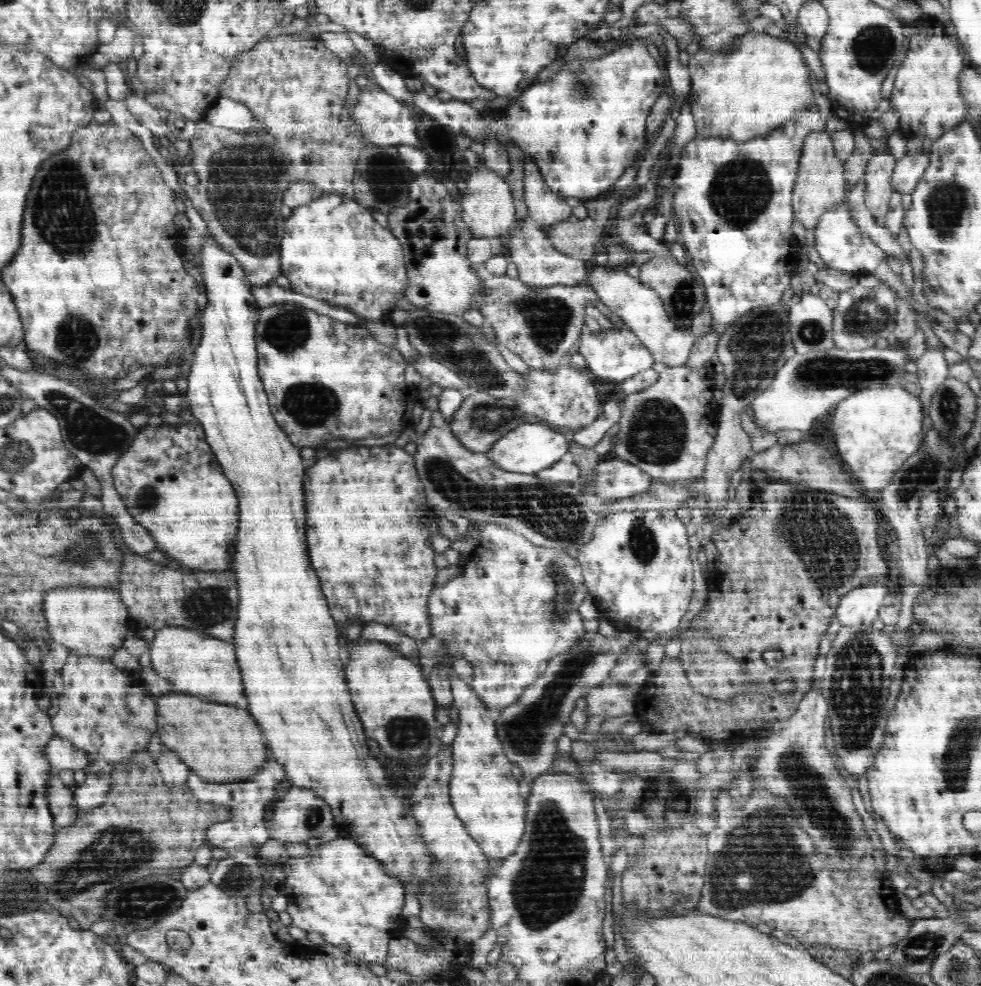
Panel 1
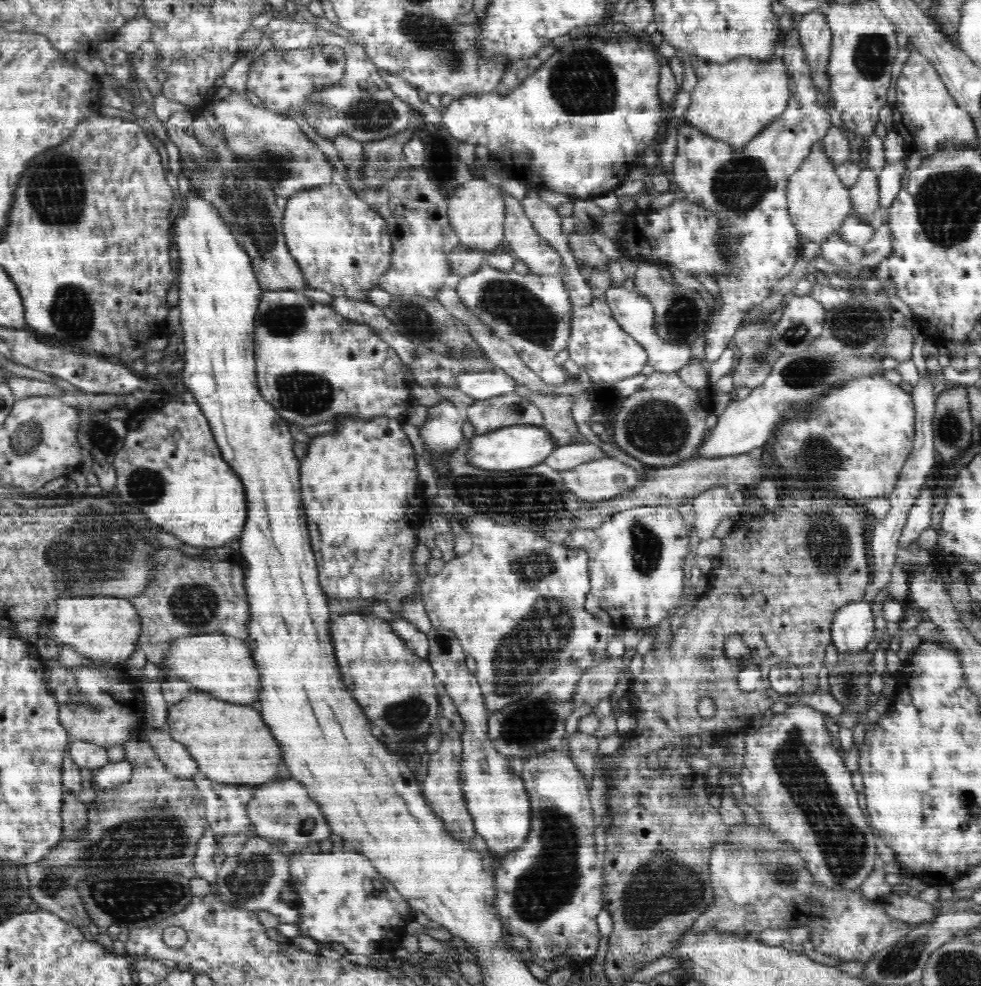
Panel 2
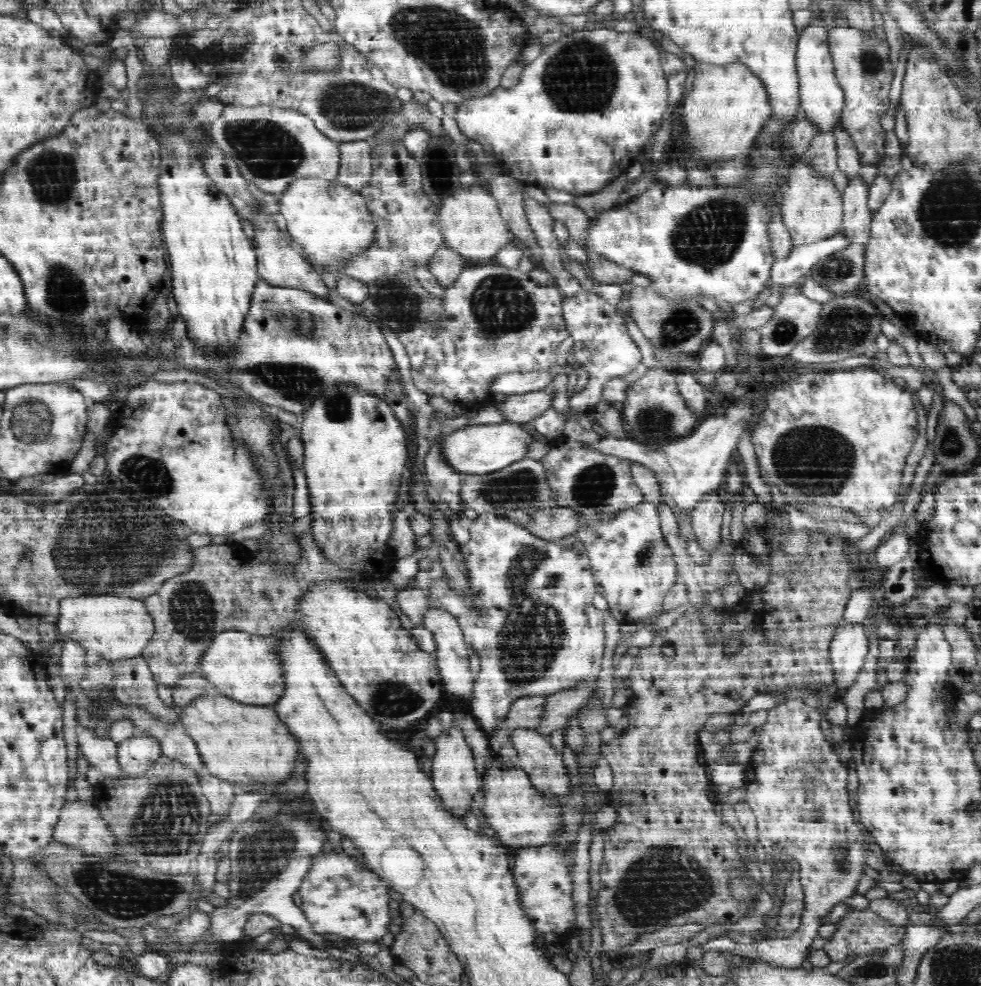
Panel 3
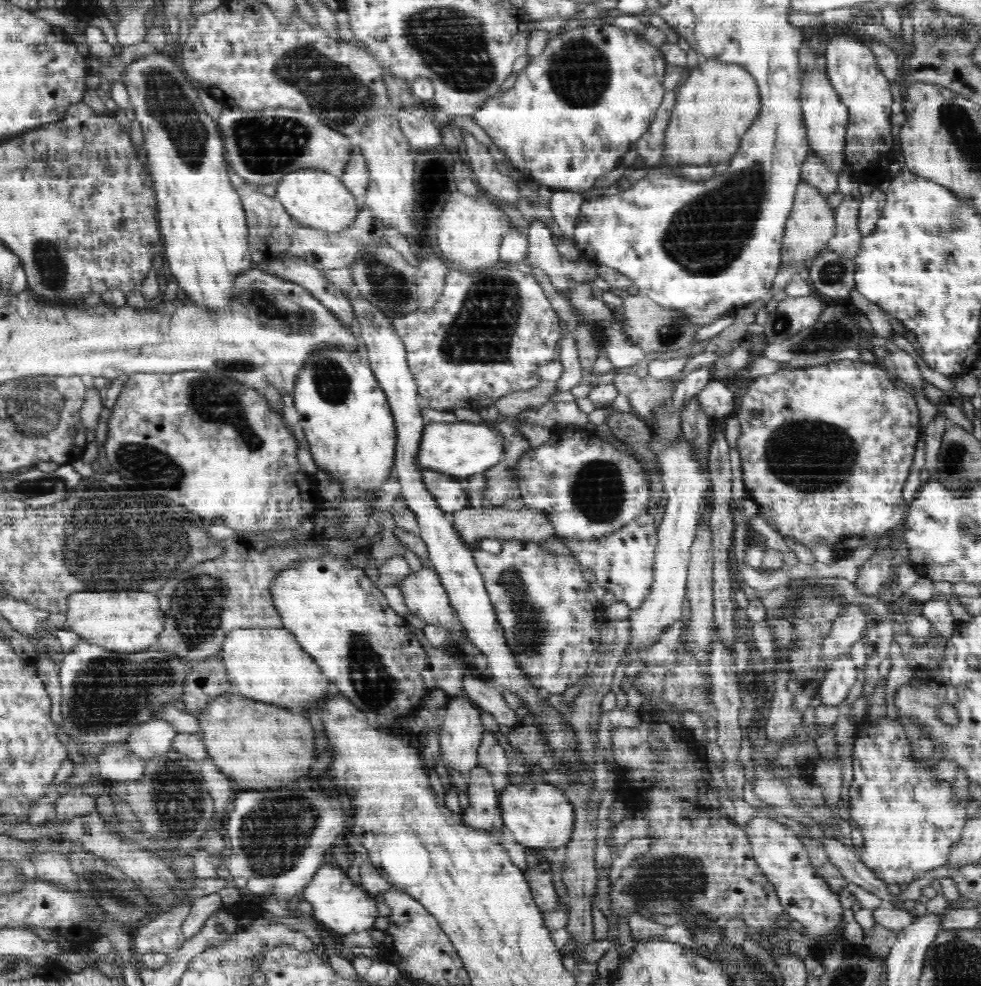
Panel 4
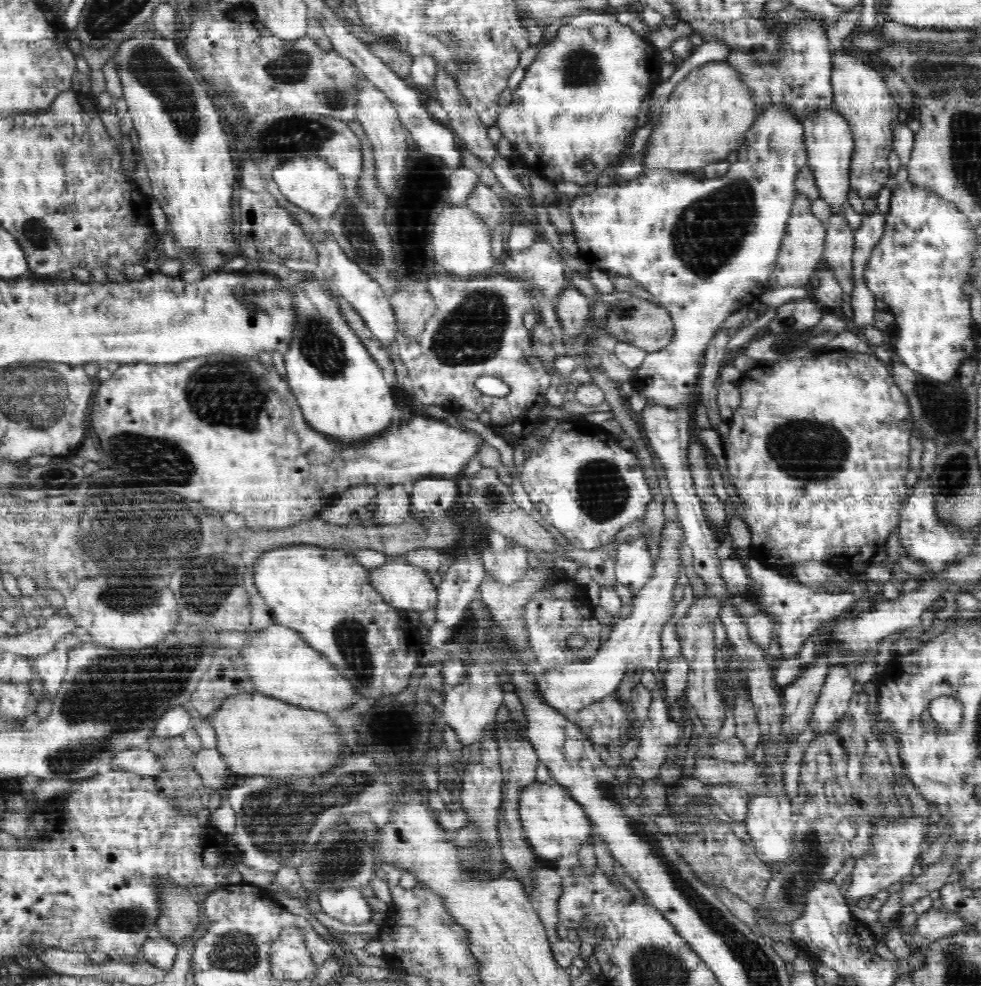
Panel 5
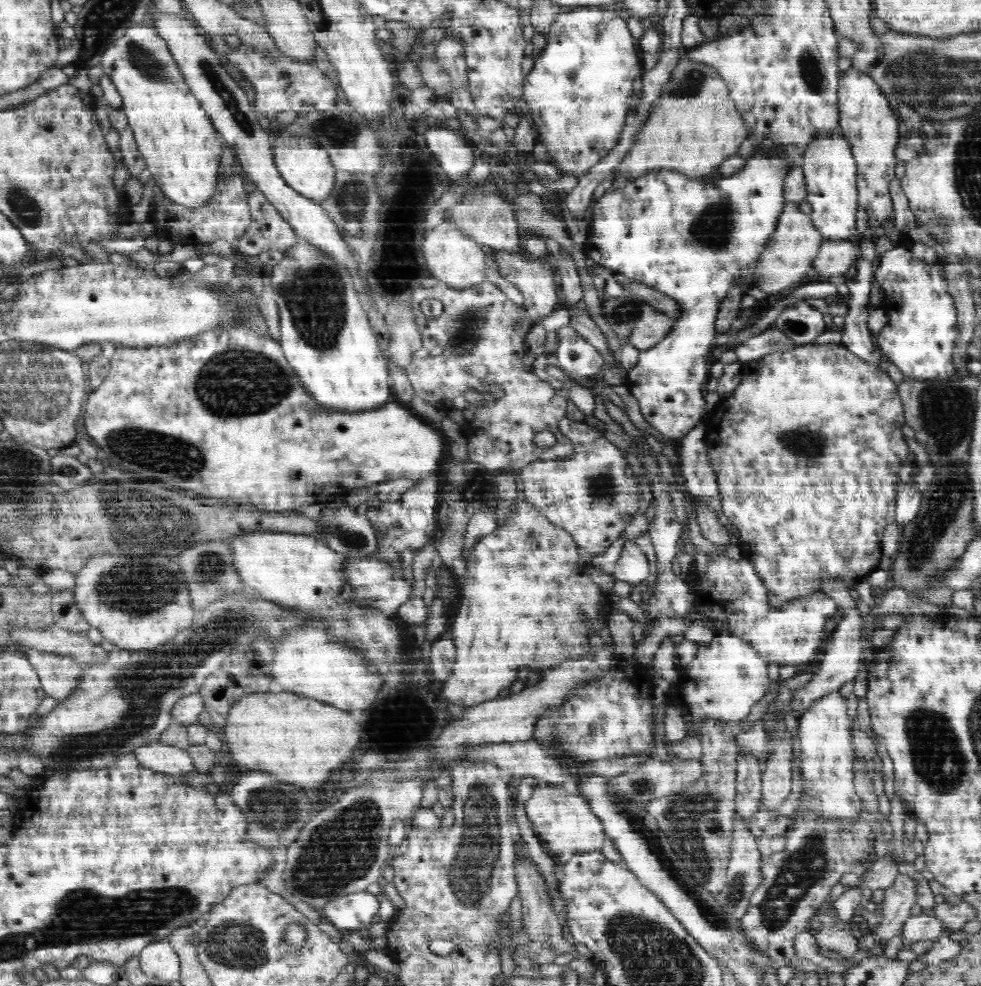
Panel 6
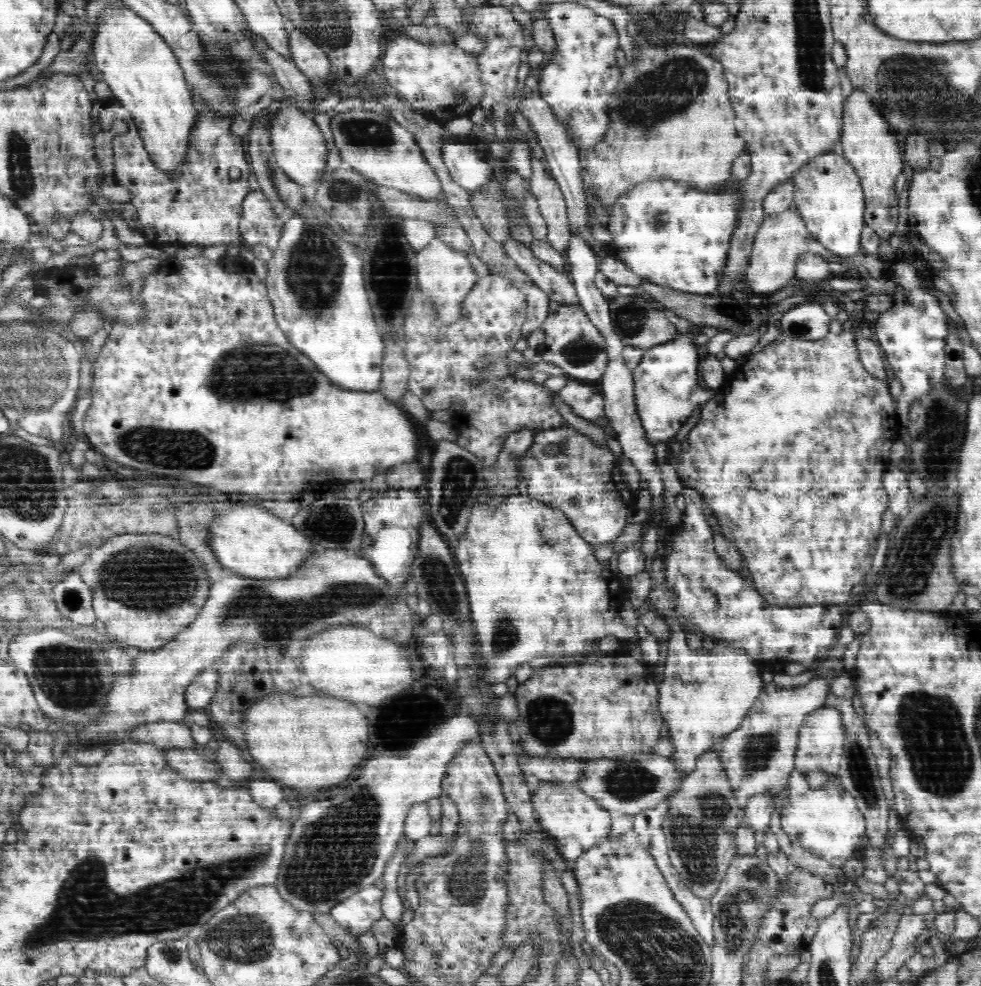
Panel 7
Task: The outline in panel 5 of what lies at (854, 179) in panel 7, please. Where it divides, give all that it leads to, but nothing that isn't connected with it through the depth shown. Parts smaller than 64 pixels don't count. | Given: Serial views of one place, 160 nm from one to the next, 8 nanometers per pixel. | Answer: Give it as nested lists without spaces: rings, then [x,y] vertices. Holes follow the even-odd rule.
[[[833,108],[819,110],[805,118],[804,142],[806,145],[807,166],[812,169],[816,187],[820,191],[820,198],[830,203],[832,214],[842,214],[842,203],[848,198],[850,190],[851,158],[854,150],[854,137],[850,132],[848,121],[844,120],[842,114],[837,113]]]

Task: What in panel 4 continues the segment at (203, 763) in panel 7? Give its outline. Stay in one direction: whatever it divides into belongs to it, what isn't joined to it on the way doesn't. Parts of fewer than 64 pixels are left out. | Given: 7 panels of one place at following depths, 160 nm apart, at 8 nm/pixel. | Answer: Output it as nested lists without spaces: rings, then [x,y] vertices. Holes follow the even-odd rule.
[[[124,743],[102,748],[97,754],[95,768],[105,780],[122,782],[138,780],[144,774],[145,764],[146,761],[134,756]]]

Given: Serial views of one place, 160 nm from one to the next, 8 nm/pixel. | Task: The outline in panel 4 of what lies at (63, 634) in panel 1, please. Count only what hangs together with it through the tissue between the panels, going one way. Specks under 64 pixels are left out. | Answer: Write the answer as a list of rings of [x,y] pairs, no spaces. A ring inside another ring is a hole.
[[[76,592],[68,597],[66,620],[68,629],[81,639],[108,650],[132,653],[156,644],[159,634],[163,632],[164,612],[158,608],[156,594],[148,592]]]

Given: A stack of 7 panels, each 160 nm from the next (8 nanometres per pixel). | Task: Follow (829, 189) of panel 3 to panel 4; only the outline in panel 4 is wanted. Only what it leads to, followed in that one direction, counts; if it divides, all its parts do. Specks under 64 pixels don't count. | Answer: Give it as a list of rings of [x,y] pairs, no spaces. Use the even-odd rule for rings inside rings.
[[[801,180],[795,192],[793,208],[788,215],[782,240],[782,263],[808,262],[827,250],[827,242],[835,230],[834,211],[828,203],[828,197],[820,194],[816,187]]]

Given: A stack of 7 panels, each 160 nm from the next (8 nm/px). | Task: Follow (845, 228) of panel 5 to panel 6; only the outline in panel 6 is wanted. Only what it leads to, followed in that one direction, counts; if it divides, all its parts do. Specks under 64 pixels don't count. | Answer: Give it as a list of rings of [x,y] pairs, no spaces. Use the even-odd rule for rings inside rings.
[[[823,240],[814,262],[813,274],[822,276],[842,276],[858,258],[859,248],[857,240],[836,241]]]

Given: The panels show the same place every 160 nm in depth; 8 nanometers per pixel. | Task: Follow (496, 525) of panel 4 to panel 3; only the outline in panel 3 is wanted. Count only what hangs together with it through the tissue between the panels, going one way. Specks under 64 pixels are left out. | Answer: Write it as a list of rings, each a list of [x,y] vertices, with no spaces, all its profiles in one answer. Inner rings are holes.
[[[557,506],[546,508],[546,510],[536,510],[534,515],[530,516],[530,522],[524,527],[534,533],[534,536],[547,541],[556,541],[568,534],[578,532],[582,526],[580,513]]]

